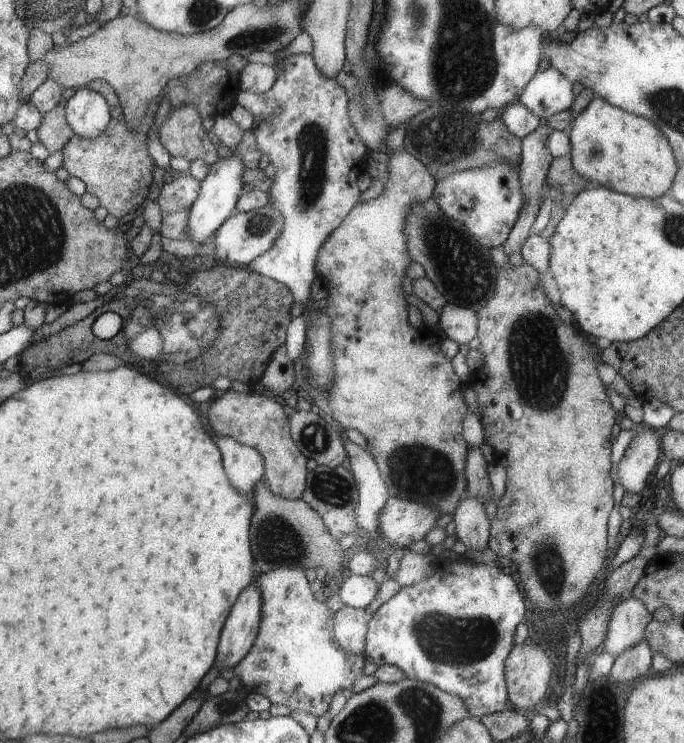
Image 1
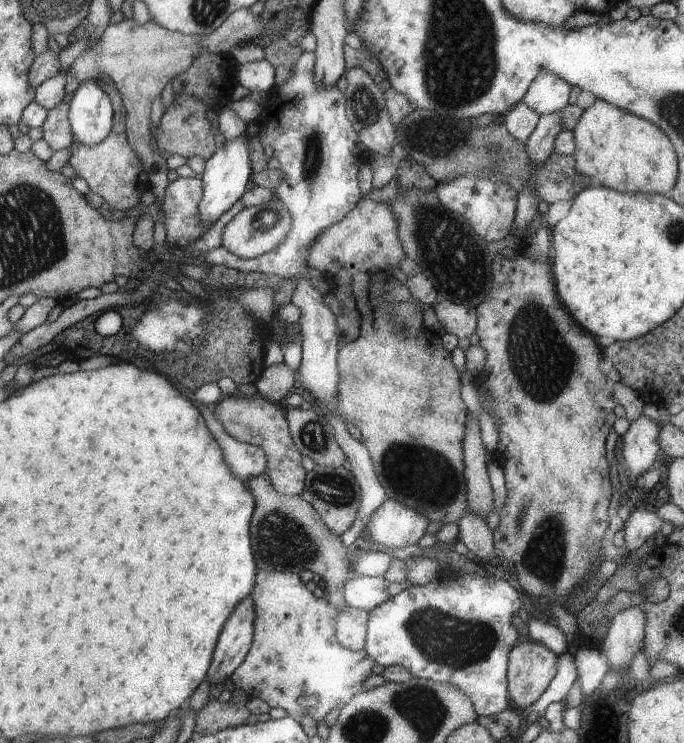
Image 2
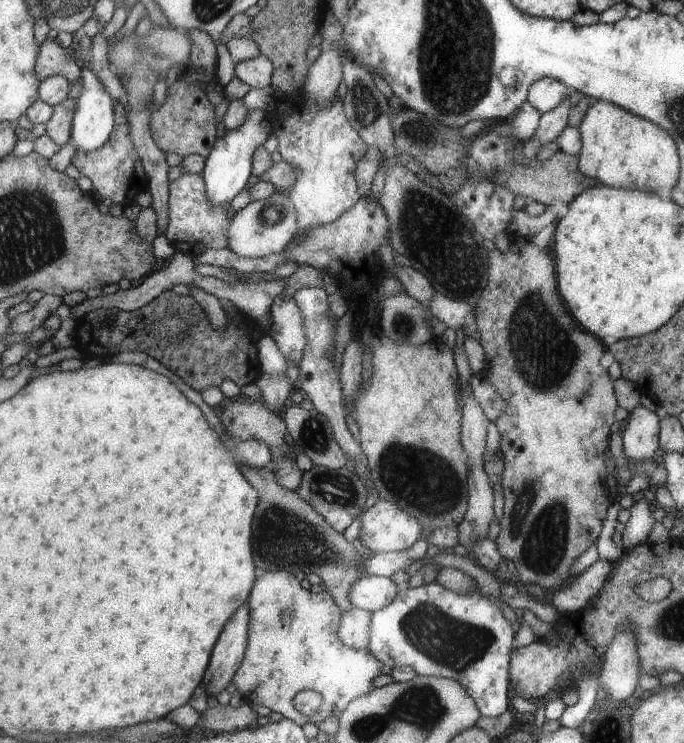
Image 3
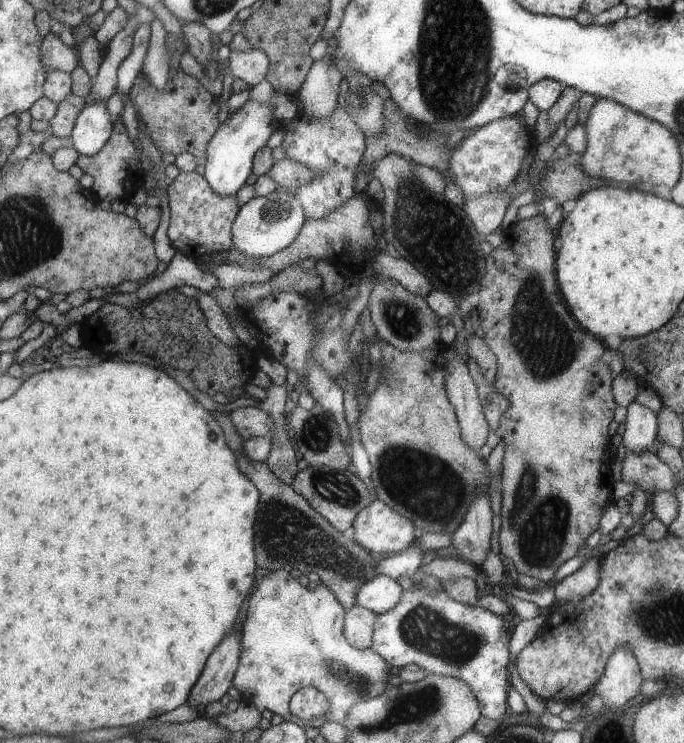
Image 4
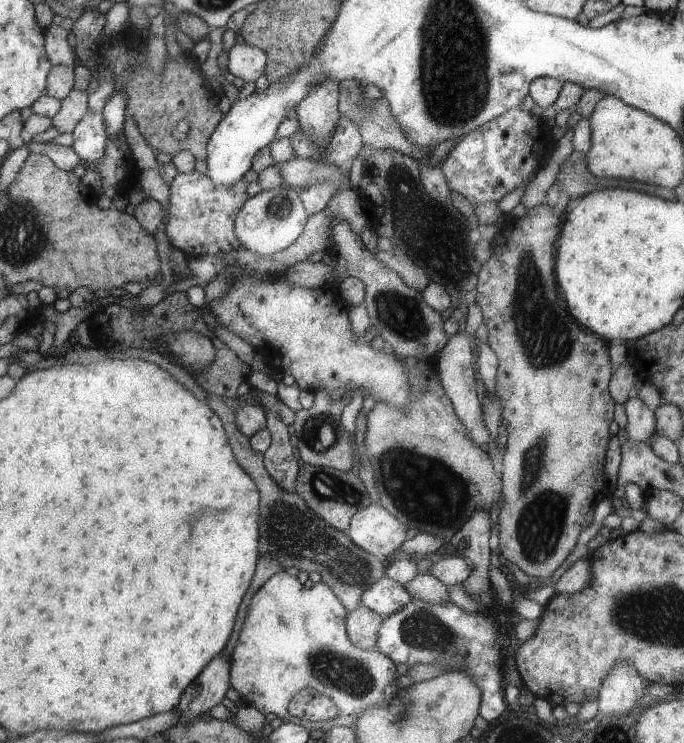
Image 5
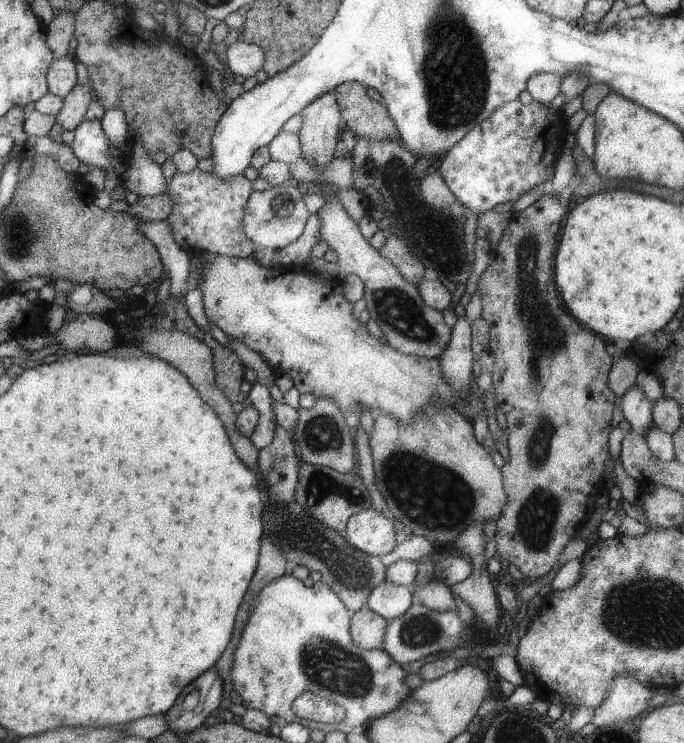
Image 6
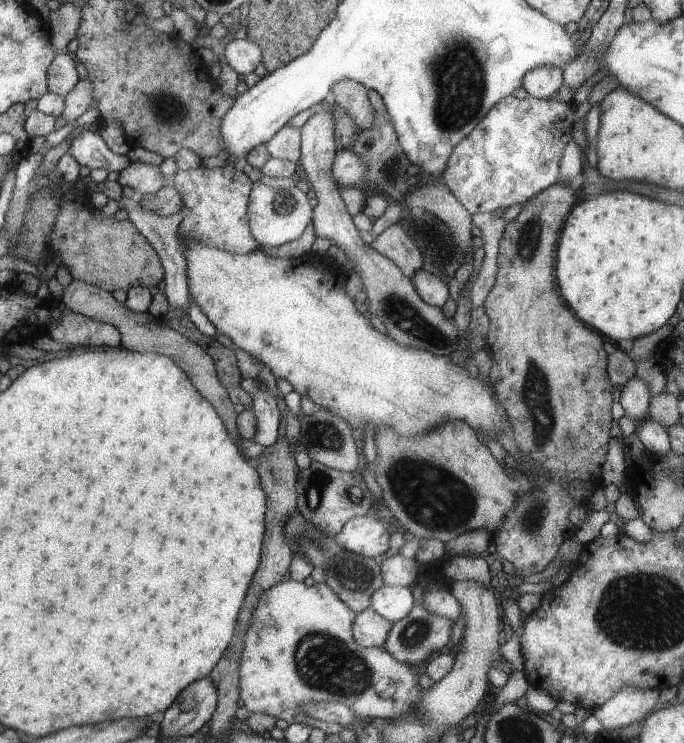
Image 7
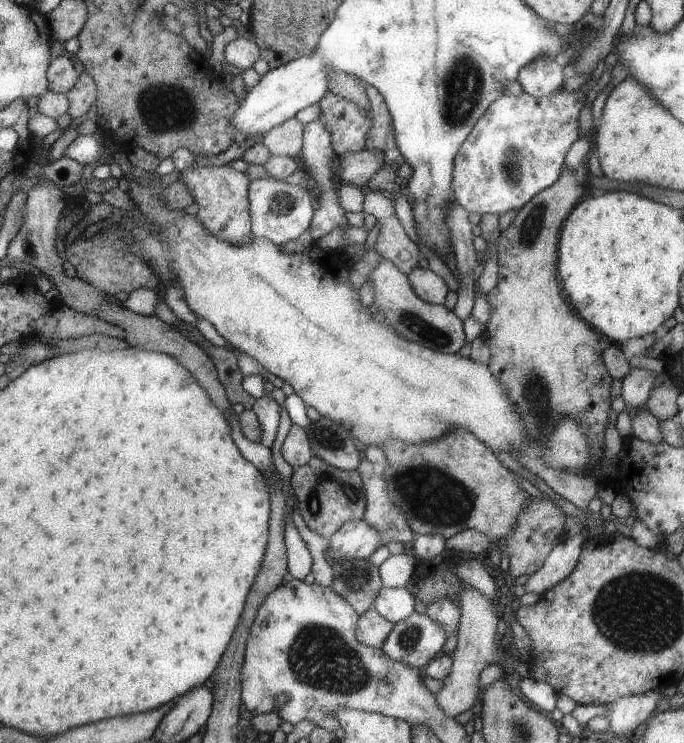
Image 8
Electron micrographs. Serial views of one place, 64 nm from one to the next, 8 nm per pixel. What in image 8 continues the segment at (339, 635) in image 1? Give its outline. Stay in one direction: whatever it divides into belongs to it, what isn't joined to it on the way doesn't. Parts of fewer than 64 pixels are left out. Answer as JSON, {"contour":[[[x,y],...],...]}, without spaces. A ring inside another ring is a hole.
{"contour":[[[372,607],[360,616],[357,636],[363,645],[381,647],[394,627],[395,624],[392,624],[392,621]]]}

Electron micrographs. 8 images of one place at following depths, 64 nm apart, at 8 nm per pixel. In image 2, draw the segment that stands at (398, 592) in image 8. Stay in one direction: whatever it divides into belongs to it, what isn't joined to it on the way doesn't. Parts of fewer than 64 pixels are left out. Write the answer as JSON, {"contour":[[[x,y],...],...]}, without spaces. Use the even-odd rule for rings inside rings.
{"contour":[[[356,576],[354,579],[348,580],[344,586],[346,605],[370,612],[388,599],[386,592],[388,584],[389,582],[382,576]]]}

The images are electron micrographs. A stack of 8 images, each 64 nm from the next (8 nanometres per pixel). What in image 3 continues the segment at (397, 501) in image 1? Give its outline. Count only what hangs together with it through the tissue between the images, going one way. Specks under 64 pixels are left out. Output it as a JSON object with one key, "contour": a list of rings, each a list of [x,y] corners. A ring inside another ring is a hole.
{"contour":[[[383,499],[370,506],[361,521],[357,545],[367,553],[399,552],[411,548],[424,529],[414,516]]]}

